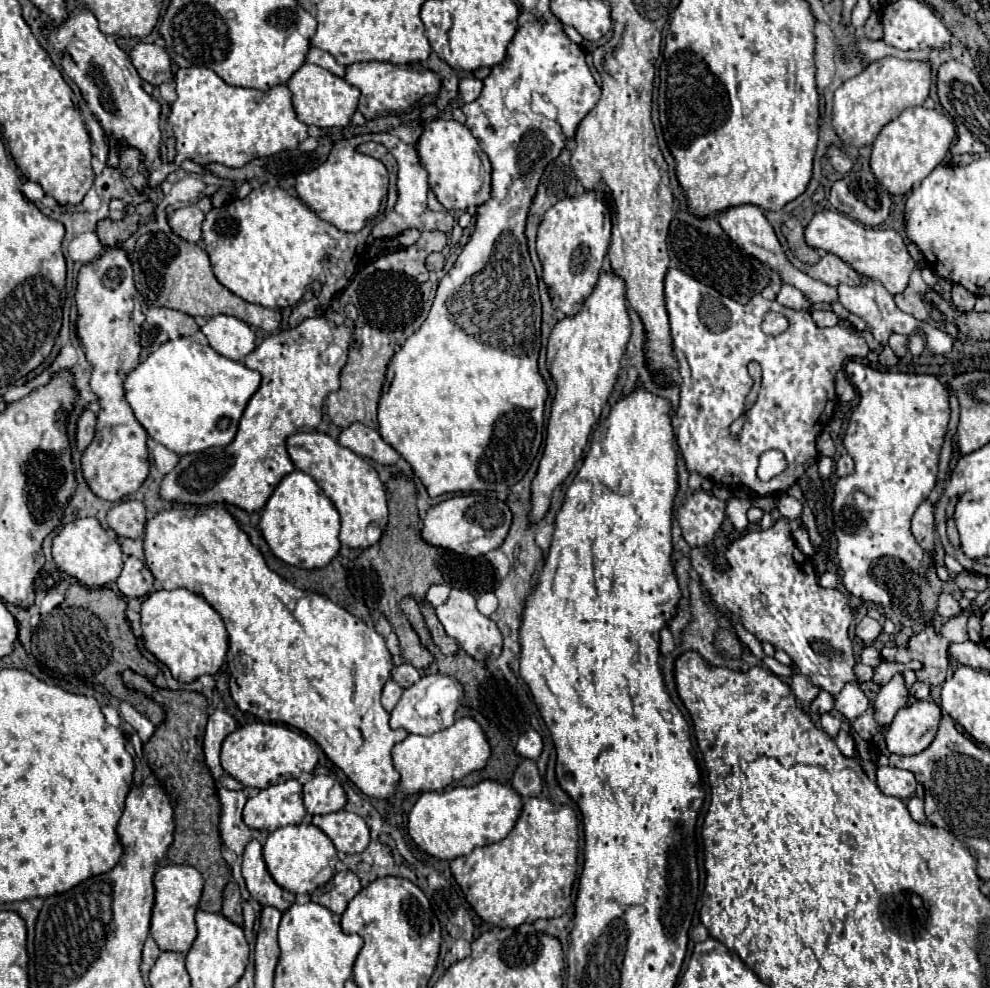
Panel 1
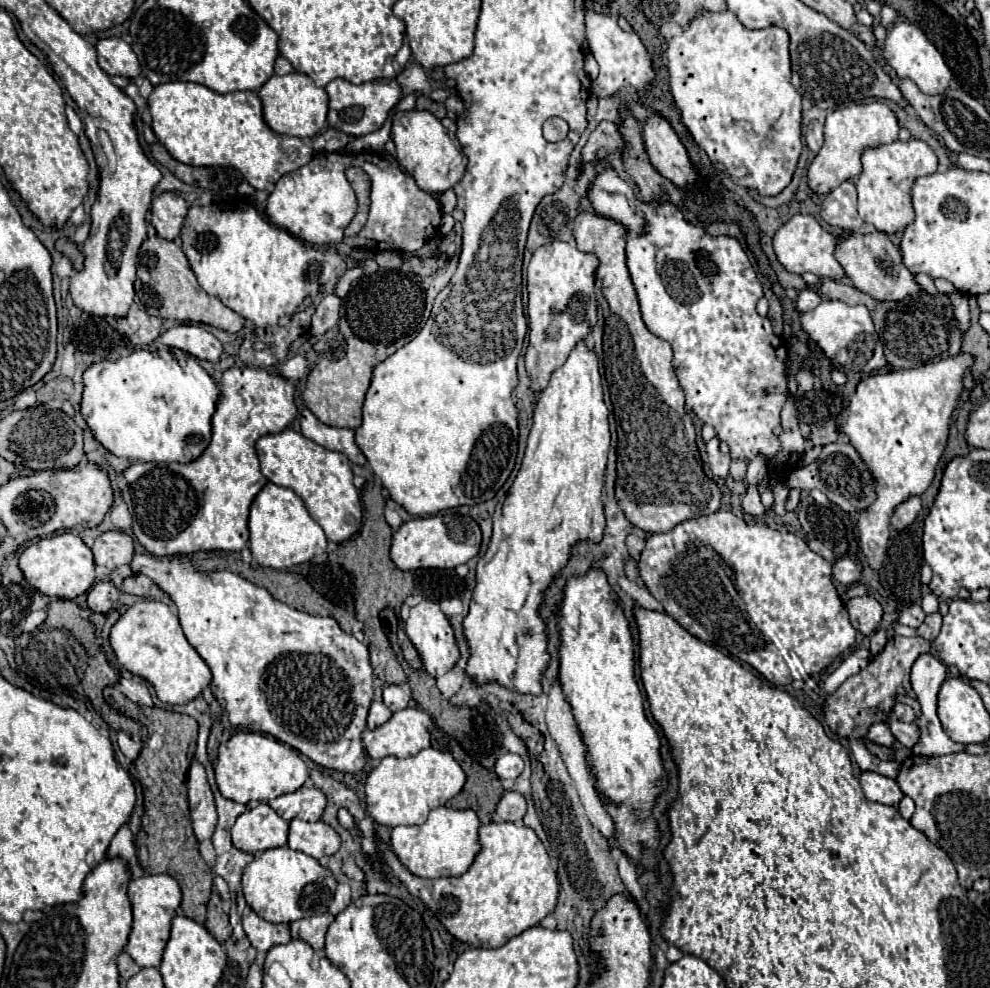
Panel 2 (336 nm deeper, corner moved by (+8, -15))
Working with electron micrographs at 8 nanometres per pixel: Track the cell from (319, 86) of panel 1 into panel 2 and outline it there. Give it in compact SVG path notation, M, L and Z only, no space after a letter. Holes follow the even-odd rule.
M289 73L283 77L273 75L259 89L259 97L263 101L263 119L275 133L293 137L315 137L327 125L327 93L303 73Z

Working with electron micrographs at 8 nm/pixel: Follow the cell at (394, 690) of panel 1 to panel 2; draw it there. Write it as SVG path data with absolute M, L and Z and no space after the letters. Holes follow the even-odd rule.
M371 703L369 709L369 717L367 717L367 729L375 729L379 725L383 725L385 721L389 721L393 713L389 711L389 707L385 703Z

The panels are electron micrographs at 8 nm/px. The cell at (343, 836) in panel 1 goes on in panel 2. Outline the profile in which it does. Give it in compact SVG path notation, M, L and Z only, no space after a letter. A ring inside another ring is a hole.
M293 819L289 823L289 843L291 849L295 851L303 851L315 859L321 857L329 857L335 855L341 847L341 839L335 833L335 829L331 829L327 823L323 821L301 821L301 819Z

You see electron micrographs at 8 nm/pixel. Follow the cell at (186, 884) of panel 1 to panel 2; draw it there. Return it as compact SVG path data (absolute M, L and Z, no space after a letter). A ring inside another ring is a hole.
M143 875L135 881L131 879L129 899L133 905L133 929L125 951L135 959L139 967L159 967L169 941L171 921L175 917L177 907L181 905L179 883L171 875Z

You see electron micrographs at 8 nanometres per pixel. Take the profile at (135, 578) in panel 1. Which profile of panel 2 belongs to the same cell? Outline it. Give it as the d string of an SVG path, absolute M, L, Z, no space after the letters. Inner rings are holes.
M101 581L89 589L87 605L97 613L107 613L119 601L119 595L119 589L111 581Z

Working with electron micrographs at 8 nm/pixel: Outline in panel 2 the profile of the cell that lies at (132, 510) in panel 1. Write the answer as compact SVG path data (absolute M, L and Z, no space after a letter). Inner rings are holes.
M113 529L107 533L101 533L95 539L93 555L97 565L105 565L107 569L117 569L121 565L129 565L135 555L135 539L127 535L125 531Z

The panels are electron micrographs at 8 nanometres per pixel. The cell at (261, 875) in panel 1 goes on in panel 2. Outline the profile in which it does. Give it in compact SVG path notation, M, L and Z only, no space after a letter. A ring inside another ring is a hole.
M249 911L243 917L243 929L245 929L251 945L257 951L269 951L273 945L291 941L289 925L285 925L285 923L269 923L263 917L259 917L255 911Z

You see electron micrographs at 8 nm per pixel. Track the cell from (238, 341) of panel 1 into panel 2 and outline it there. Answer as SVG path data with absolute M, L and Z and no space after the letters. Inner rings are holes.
M179 325L173 329L167 329L161 337L161 343L167 347L177 347L197 359L207 359L211 363L217 363L219 357L223 355L223 345L221 341L209 333L201 325Z

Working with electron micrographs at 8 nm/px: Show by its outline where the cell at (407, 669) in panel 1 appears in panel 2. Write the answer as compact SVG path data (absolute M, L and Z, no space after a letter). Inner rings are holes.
M385 685L383 687L383 703L391 709L391 711L401 711L409 705L411 701L411 693L407 693L403 687L399 685Z

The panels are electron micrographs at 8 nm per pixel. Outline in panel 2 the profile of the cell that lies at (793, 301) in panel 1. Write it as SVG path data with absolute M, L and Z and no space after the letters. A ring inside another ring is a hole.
M803 289L799 293L799 299L797 299L797 309L803 311L803 305L819 305L821 303L821 297L817 291L813 289Z

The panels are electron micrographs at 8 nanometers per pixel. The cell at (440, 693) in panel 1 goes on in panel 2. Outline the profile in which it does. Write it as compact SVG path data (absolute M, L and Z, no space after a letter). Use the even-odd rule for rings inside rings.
M407 707L393 713L393 717L373 731L363 733L363 745L371 759L387 755L411 757L431 745L429 727L433 717L421 707Z

